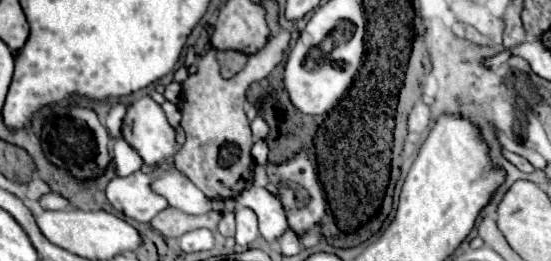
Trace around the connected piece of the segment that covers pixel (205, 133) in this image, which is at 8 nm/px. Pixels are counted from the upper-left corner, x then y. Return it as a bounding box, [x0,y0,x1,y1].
[177,30,289,198]

